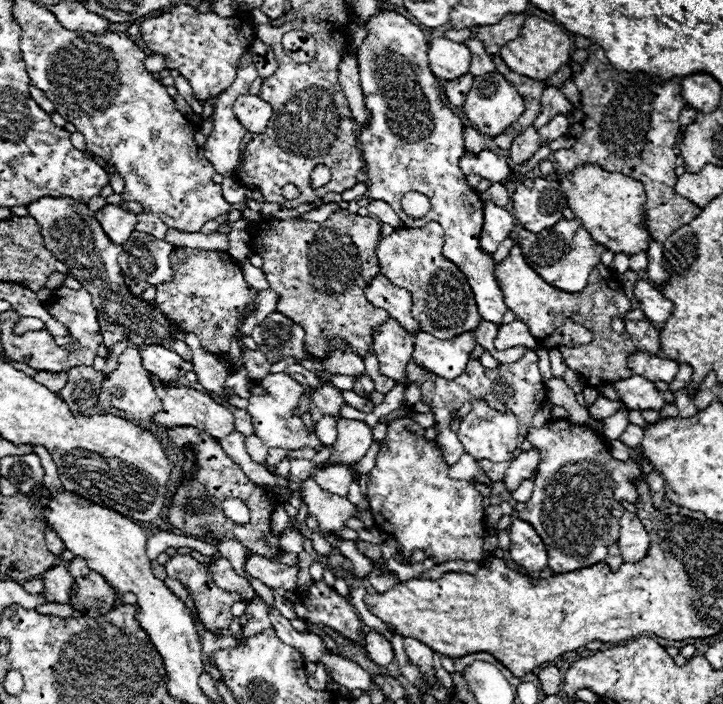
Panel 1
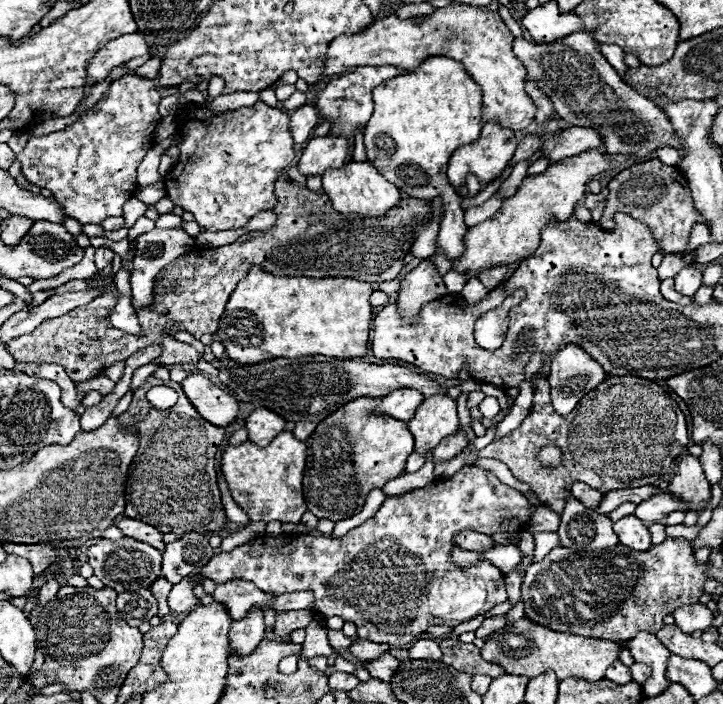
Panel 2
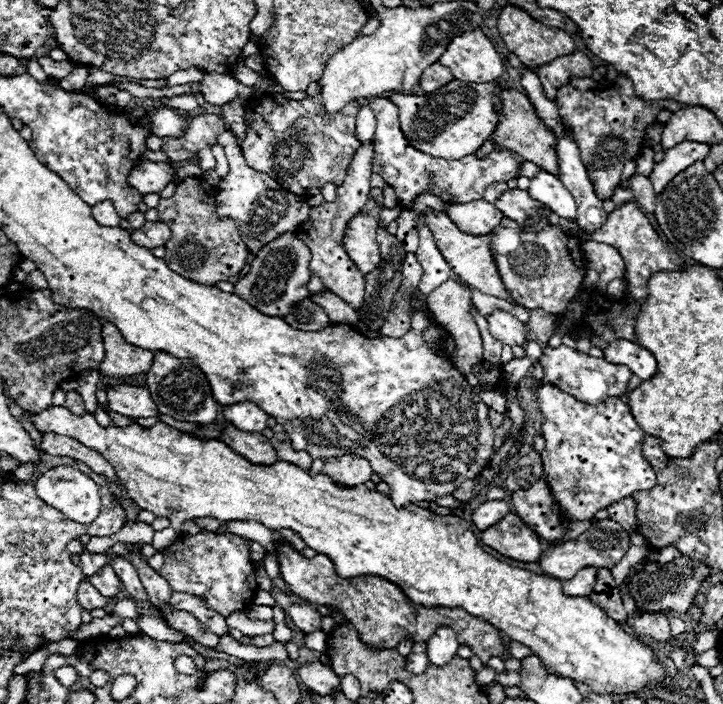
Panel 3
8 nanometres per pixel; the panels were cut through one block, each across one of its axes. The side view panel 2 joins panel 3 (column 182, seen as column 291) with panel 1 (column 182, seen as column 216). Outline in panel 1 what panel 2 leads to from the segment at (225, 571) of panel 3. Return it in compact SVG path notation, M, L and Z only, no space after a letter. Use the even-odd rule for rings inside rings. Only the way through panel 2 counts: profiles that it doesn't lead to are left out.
M176 554L170 556L164 564L166 574L174 580L180 580L190 592L196 604L200 622L214 630L214 628L228 628L232 622L232 604L242 602L240 594L230 594L222 590L216 582L212 582L210 572L192 556Z

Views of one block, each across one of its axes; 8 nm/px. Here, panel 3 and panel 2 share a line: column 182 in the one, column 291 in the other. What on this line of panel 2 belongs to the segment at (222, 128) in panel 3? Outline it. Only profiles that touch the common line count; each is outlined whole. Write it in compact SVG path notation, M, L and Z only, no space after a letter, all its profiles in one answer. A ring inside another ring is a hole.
M264 102L222 114L212 114L206 106L188 106L176 116L178 134L184 138L184 142L178 144L178 164L164 178L168 198L176 206L182 206L186 212L192 212L196 222L208 232L244 228L258 212L272 210L276 206L274 182L280 172L294 160L294 140L288 128L288 120L290 118L286 112L270 108Z

